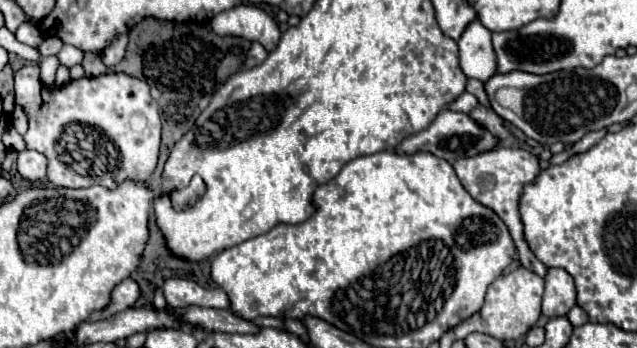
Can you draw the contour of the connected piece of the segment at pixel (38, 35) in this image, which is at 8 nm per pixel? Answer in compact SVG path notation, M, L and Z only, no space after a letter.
M22 25L18 31L16 31L16 39L20 43L26 43L26 45L32 45L32 47L38 47L42 41L44 41L44 35L38 27L32 27L32 25Z

